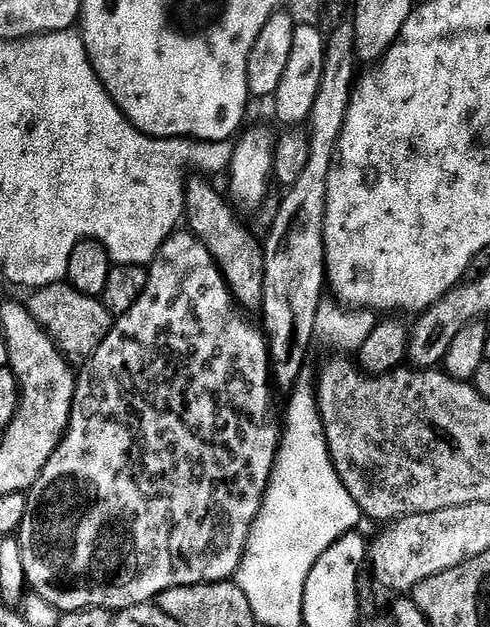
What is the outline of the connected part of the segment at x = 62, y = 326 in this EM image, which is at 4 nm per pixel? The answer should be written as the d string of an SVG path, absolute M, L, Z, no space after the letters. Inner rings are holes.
M69 283L46 285L37 290L38 297L32 304L35 319L50 334L54 344L66 354L67 358L88 359L104 343L104 339L114 328L115 318L97 297L89 297L76 291Z

